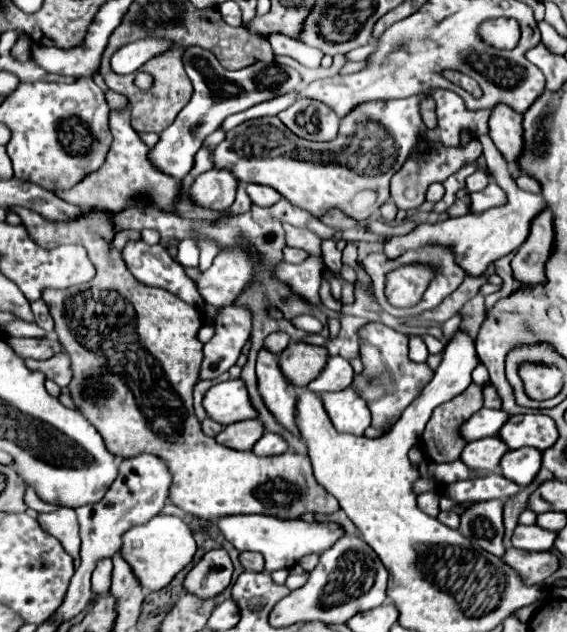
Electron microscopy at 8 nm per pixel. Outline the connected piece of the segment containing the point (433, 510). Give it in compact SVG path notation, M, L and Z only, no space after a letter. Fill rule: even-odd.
M426 492L417 496L418 507L432 517L439 514L439 494L437 492Z

